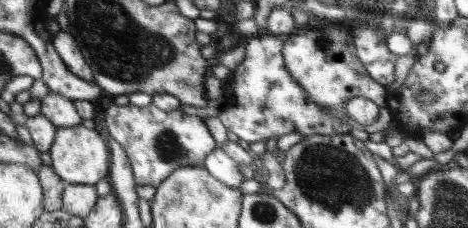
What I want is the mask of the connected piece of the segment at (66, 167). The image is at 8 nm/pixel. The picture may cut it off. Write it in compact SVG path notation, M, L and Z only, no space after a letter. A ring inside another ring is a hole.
M84 125L58 127L54 144L49 150L52 169L67 183L94 185L110 174L109 149L105 140L95 130Z

